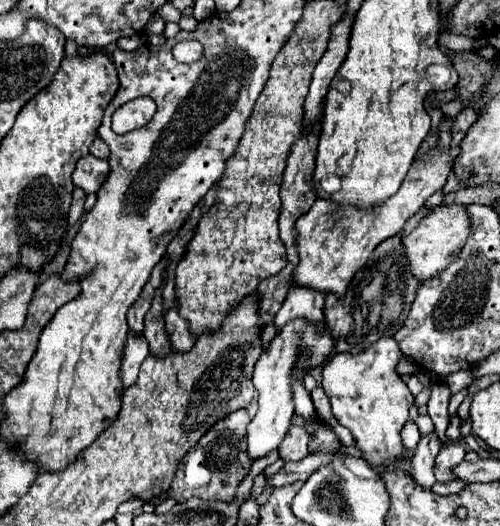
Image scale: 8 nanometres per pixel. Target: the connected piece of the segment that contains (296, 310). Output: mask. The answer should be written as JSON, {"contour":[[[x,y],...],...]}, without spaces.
{"contour":[[[290,286],[288,298],[282,304],[282,308],[276,314],[276,330],[282,330],[282,326],[292,318],[306,318],[308,322],[322,328],[324,320],[324,296],[322,292],[314,292],[312,288],[294,288]]]}

